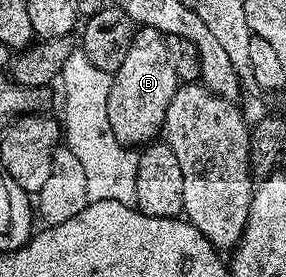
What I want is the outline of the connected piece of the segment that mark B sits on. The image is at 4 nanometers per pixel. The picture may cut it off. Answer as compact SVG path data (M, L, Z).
M148 25L136 28L129 43L129 51L125 59L111 78L111 90L107 92L107 118L113 135L122 145L128 147L142 147L154 142L155 137L164 132L167 124L167 112L169 103L173 99L175 90L179 88L181 80L176 75L173 63L170 61L169 51L166 47L166 36L160 29L154 29Z

